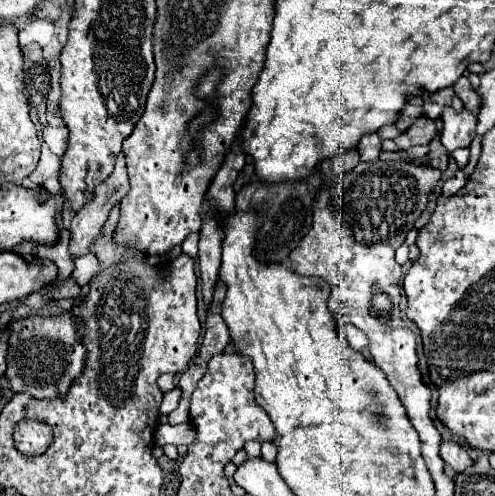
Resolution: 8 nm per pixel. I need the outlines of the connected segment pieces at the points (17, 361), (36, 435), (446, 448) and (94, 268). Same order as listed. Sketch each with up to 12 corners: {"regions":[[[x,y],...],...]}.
{"regions":[[[71,311],[9,325],[15,393],[61,397],[87,355]],[[23,421],[13,441],[23,455],[41,455],[53,431],[41,421]],[[441,443],[441,459],[457,471],[473,465],[465,447]],[[91,253],[75,259],[73,279],[83,287],[99,271]]]}

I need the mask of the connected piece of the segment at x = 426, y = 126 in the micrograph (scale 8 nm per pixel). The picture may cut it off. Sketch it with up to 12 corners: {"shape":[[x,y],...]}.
{"shape":[[419,117],[395,143],[401,149],[429,145],[437,135],[431,119]]}

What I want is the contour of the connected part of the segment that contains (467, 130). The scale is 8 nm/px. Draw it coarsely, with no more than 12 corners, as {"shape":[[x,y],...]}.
{"shape":[[445,107],[441,143],[449,153],[471,145],[475,115]]}

